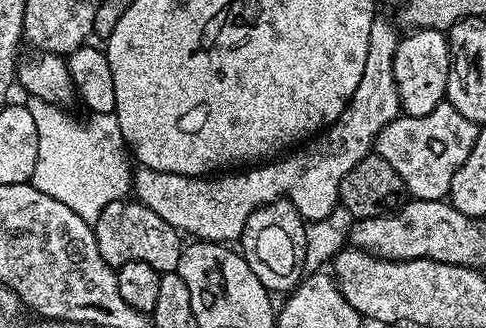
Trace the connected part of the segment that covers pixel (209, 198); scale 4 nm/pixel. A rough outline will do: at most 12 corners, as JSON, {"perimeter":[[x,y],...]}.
{"perimeter":[[375,18],[336,122],[273,161],[213,177],[139,166],[133,198],[183,236],[241,240],[289,199],[307,221],[400,115],[400,31]]}

